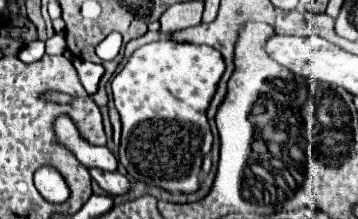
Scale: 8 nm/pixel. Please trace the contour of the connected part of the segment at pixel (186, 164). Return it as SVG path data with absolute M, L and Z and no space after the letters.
M159 40L131 54L125 68L111 80L123 124L117 158L131 178L179 194L201 188L201 162L213 142L205 110L223 70L225 62L211 46Z

